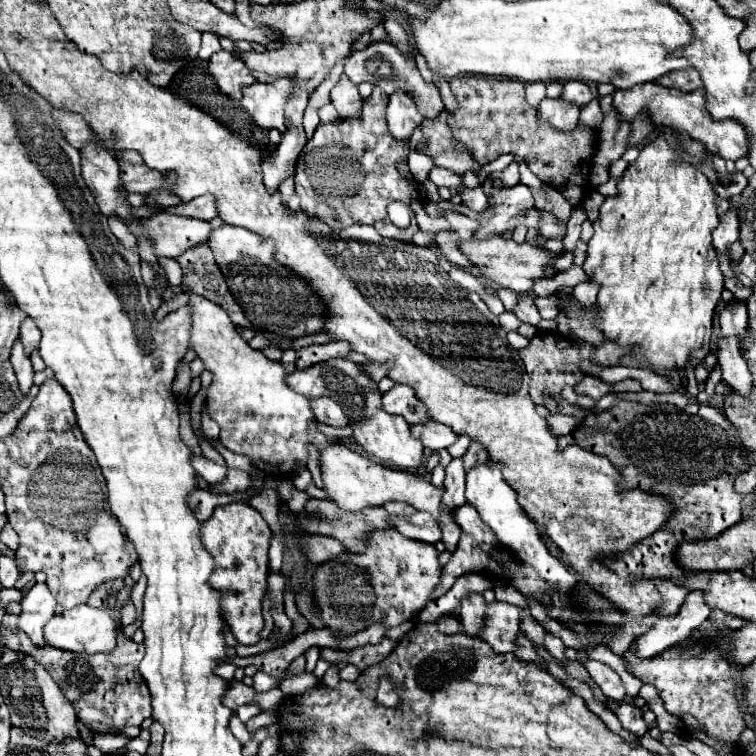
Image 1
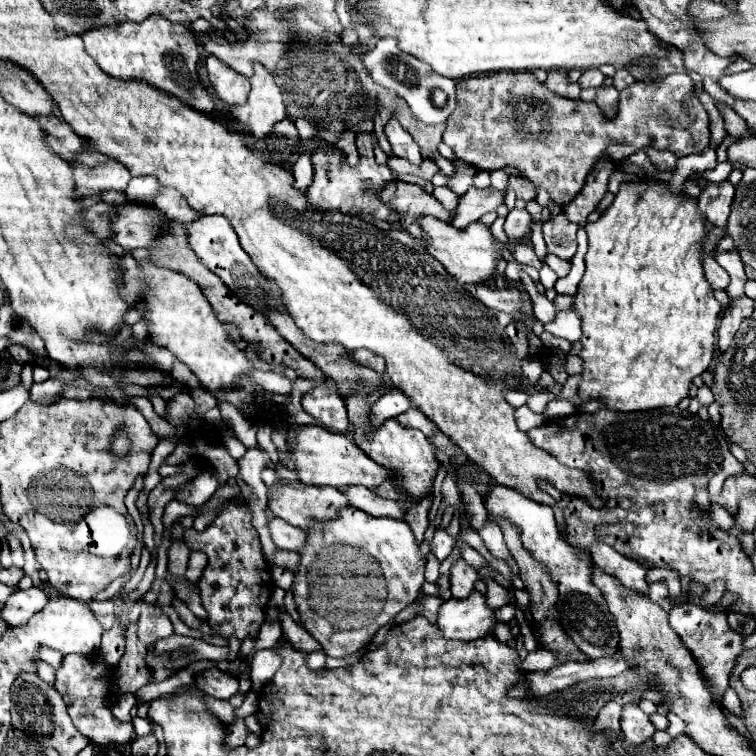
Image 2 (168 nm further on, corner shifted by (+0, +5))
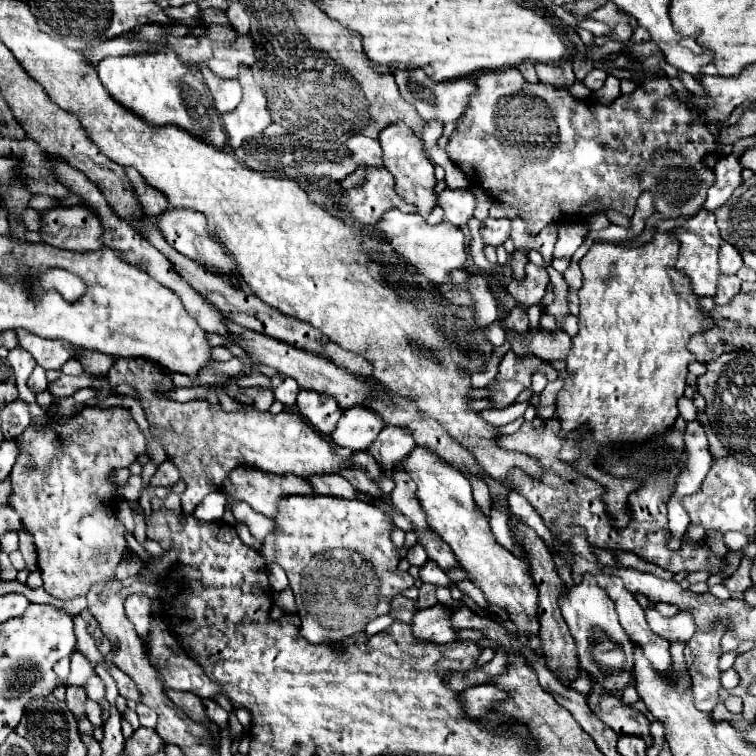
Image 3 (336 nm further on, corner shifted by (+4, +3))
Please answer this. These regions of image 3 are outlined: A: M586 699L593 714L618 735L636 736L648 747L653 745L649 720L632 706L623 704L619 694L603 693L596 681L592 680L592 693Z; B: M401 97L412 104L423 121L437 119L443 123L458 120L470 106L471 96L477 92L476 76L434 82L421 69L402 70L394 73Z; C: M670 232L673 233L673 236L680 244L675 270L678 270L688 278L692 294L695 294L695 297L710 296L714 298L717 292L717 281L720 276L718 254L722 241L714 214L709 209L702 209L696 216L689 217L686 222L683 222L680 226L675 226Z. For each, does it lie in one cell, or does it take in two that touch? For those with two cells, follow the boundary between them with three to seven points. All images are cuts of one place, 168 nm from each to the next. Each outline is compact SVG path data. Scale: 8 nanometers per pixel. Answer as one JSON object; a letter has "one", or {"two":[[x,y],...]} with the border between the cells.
{"A":"one","B":"one","C":"one"}

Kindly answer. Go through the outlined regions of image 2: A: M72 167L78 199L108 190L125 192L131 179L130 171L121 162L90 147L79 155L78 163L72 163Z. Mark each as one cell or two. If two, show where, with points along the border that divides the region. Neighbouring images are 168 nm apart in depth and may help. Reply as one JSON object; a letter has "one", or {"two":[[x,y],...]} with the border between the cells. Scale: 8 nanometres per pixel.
{"A":"one"}

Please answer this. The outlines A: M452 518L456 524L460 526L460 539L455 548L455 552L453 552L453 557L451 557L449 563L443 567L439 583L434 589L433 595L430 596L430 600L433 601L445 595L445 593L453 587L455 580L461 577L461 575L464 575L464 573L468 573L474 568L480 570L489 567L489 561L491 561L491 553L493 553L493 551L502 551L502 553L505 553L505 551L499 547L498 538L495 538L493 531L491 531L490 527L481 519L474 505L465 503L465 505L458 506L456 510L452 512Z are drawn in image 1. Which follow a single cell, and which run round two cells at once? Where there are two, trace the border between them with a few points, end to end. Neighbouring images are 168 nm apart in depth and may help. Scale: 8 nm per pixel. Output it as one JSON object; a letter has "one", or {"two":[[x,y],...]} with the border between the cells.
{"A":"one"}

